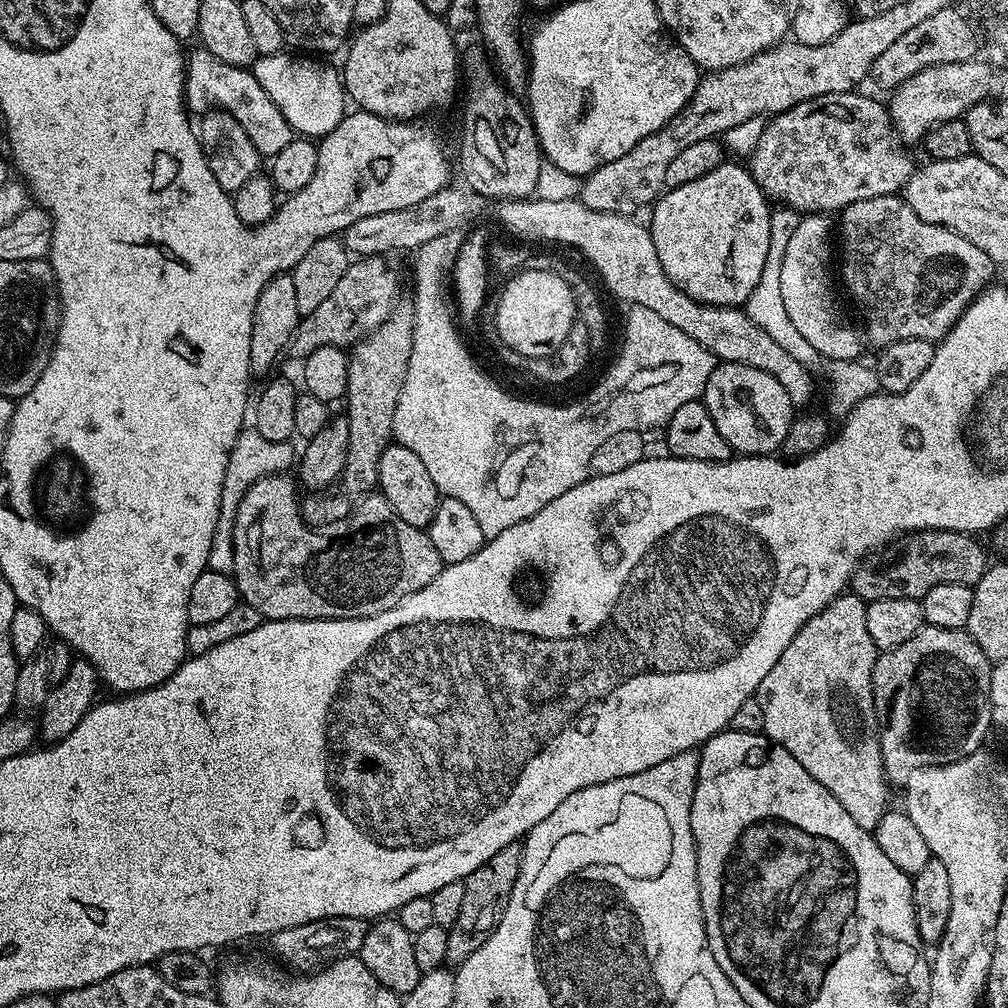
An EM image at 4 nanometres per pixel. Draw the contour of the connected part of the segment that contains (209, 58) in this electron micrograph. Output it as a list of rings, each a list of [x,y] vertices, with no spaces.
[[[196,46],[193,52],[186,56],[184,70],[184,99],[189,113],[200,114],[205,111],[204,100],[213,100],[217,109],[229,112],[236,119],[238,126],[246,130],[246,135],[258,150],[262,158],[277,156],[294,139],[294,131],[290,122],[282,114],[282,110],[275,105],[274,99],[259,85],[258,78],[252,70],[226,66],[214,58],[204,47]]]

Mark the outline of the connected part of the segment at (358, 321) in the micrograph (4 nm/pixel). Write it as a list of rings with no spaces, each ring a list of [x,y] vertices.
[[[383,255],[353,259],[346,274],[342,274],[338,286],[334,286],[330,298],[326,298],[326,302],[322,302],[318,310],[307,313],[301,319],[296,333],[292,335],[290,352],[297,358],[303,358],[318,350],[318,346],[347,349],[363,336],[369,336],[378,326],[382,326],[382,322],[386,322],[386,318],[401,299],[400,276],[386,261],[388,260]]]

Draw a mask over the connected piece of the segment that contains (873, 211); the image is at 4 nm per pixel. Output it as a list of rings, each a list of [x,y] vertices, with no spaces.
[[[899,195],[862,198],[839,213],[838,276],[844,279],[849,298],[860,307],[864,315],[863,331],[866,336],[868,331],[876,346],[902,342],[906,338],[943,340],[977,296],[993,283],[992,271],[992,259],[982,254],[974,242],[954,230],[918,218]]]

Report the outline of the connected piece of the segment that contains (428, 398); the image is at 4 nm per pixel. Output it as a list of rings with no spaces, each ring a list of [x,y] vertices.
[[[449,230],[418,249],[420,293],[414,299],[414,346],[410,350],[410,362],[396,407],[394,440],[422,458],[441,497],[458,498],[458,502],[466,505],[474,518],[478,518],[484,537],[491,538],[502,534],[502,530],[510,530],[510,526],[518,526],[518,522],[526,522],[526,518],[538,514],[542,506],[587,480],[592,472],[594,454],[606,438],[622,434],[622,430],[643,433],[644,428],[663,429],[674,410],[703,397],[706,382],[718,361],[706,346],[698,346],[694,338],[658,318],[654,310],[632,306],[627,309],[628,321],[624,324],[624,349],[617,354],[608,373],[577,404],[539,404],[536,400],[519,400],[506,389],[499,388],[476,365],[467,346],[460,341],[453,305],[450,302],[448,305],[444,299],[444,283],[449,283],[449,269],[458,258],[464,237],[463,231]]]

